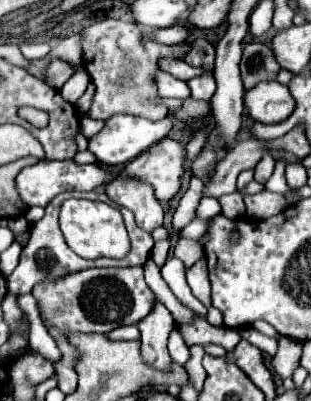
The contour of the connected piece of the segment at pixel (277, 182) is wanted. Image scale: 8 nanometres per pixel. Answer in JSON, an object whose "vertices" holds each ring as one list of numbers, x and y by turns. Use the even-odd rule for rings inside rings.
{"vertices":[[278,161,278,163,276,163,274,175,272,175,270,181,266,183,266,189,276,191,276,193,280,193,280,195,288,193,288,185,286,185,286,179,284,179,284,161]]}

